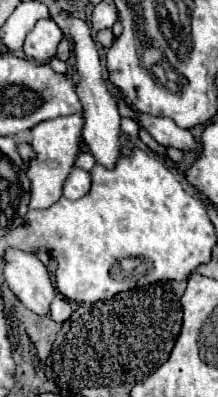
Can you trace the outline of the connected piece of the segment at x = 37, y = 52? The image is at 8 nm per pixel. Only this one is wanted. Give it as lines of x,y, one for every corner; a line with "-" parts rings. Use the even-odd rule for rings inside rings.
40,19
34,29
26,35
24,53
36,61
50,61
56,55
58,41
62,39
62,29
52,19

